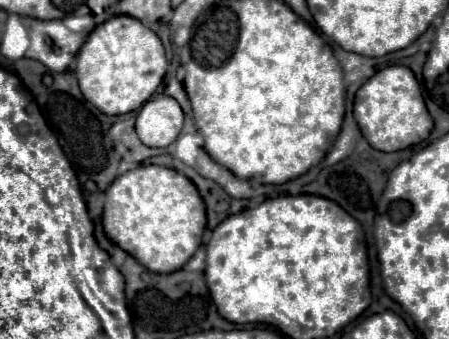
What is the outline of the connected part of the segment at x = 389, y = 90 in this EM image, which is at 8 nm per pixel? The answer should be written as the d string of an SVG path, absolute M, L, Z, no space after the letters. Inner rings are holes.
M387 66L371 76L355 94L353 116L365 140L381 152L395 152L429 138L433 118L425 108L419 82L407 66Z

